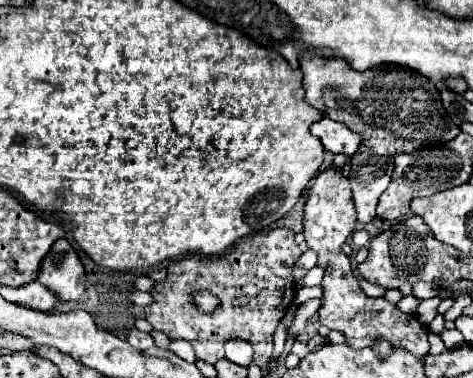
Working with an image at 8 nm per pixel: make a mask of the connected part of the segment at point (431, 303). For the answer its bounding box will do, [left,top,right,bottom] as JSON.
[415,292,447,326]

